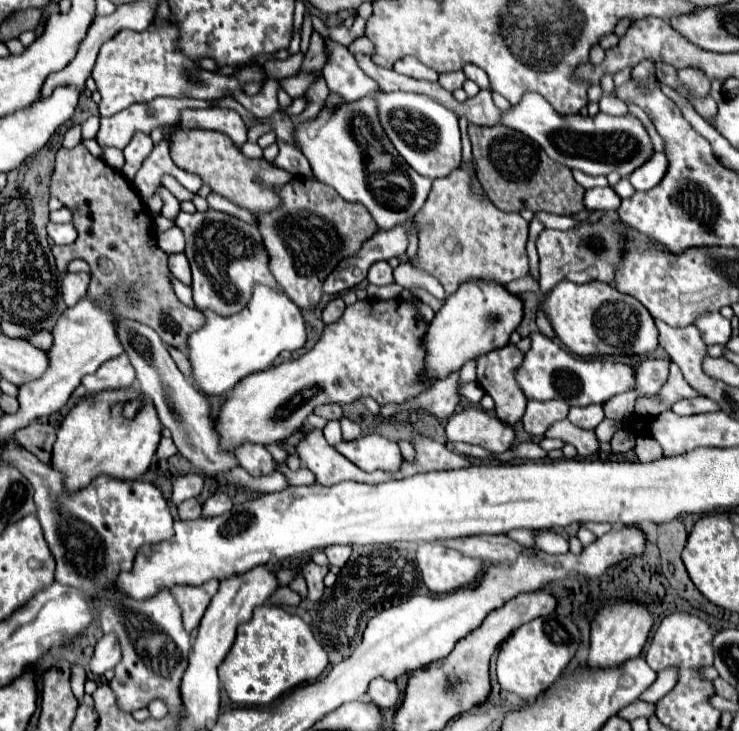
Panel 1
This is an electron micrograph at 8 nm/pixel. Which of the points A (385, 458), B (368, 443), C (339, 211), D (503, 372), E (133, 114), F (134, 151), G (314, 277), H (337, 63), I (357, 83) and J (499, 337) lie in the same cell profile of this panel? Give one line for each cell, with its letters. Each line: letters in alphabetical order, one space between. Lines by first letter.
A B
C G
D
E
F
H I
J

